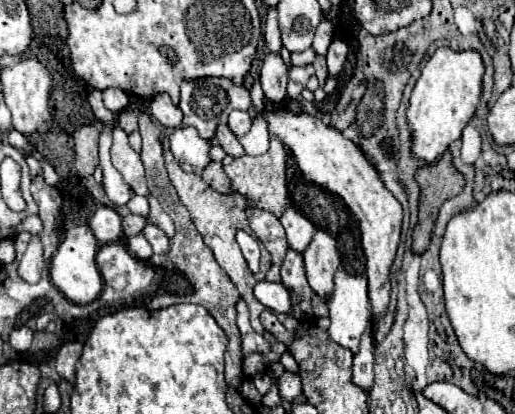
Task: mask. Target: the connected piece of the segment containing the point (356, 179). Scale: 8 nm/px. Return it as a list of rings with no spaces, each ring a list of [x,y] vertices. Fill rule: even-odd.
[[[263,108],[263,118],[269,126],[269,132],[277,136],[295,156],[307,182],[313,182],[345,200],[349,210],[357,216],[361,226],[361,242],[367,256],[367,278],[369,278],[369,302],[371,314],[375,320],[381,320],[387,312],[389,292],[391,292],[391,264],[401,236],[403,208],[395,196],[385,188],[379,178],[379,172],[371,166],[365,154],[345,138],[337,128],[323,124],[317,116],[309,112],[293,114],[289,110],[267,110]]]

